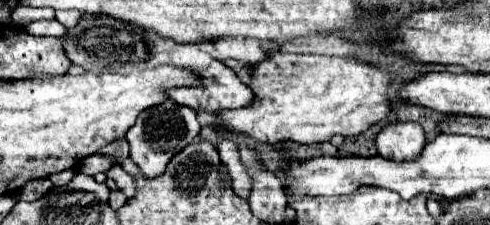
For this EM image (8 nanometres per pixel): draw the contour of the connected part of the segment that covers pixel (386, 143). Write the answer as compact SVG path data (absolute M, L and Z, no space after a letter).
M397 121L379 131L375 137L375 147L381 157L395 161L411 161L419 157L425 147L425 131L419 123Z

